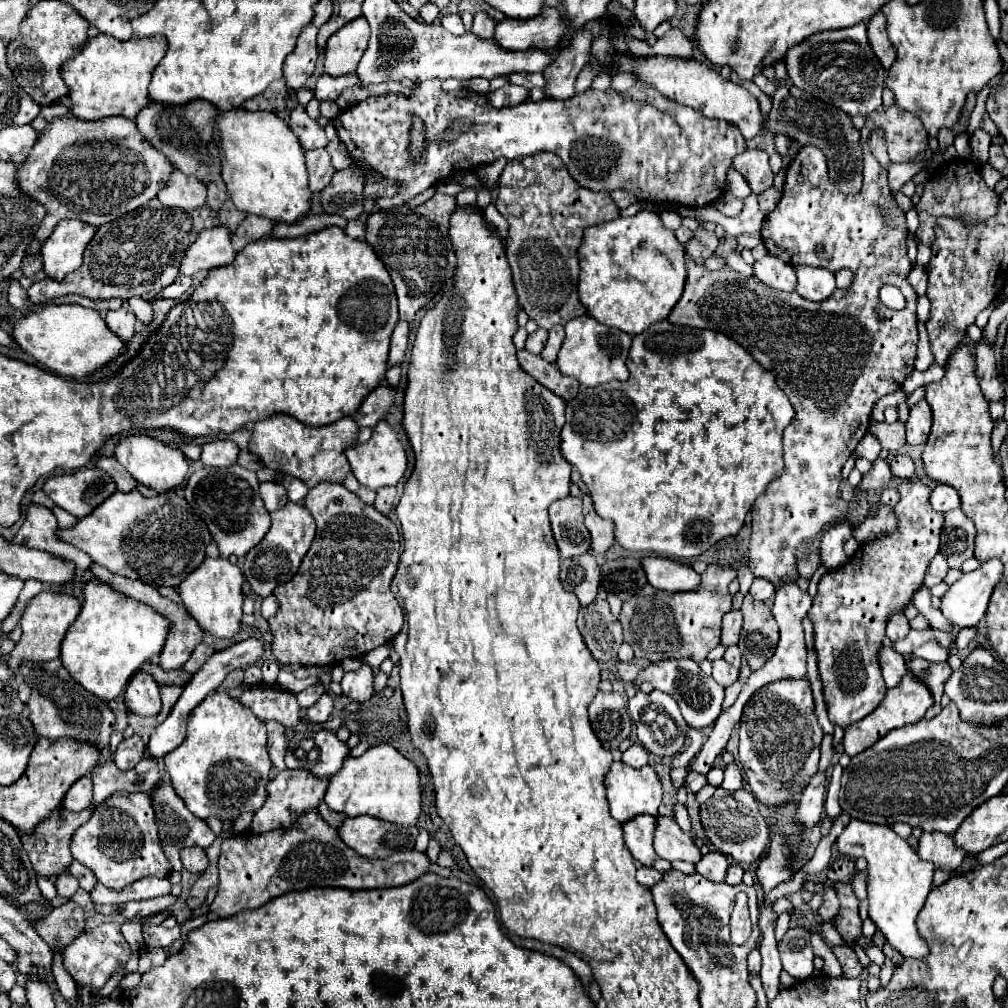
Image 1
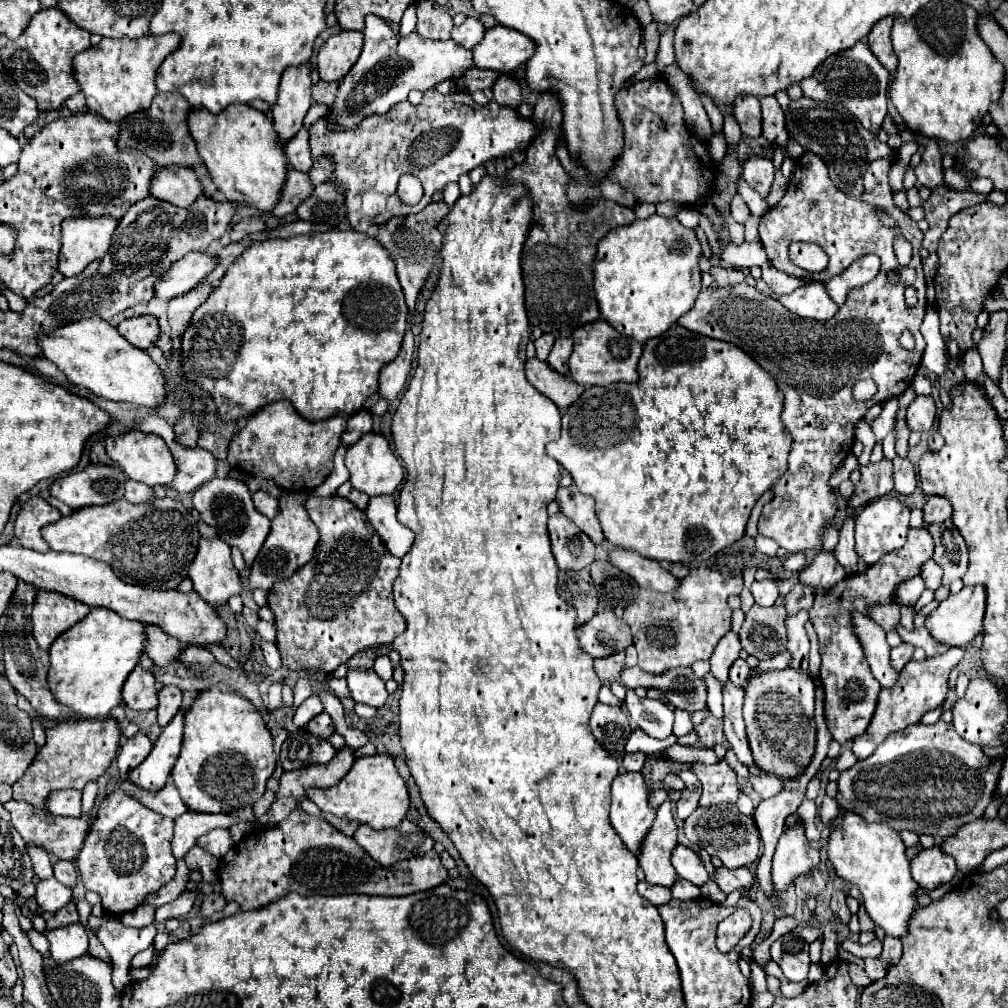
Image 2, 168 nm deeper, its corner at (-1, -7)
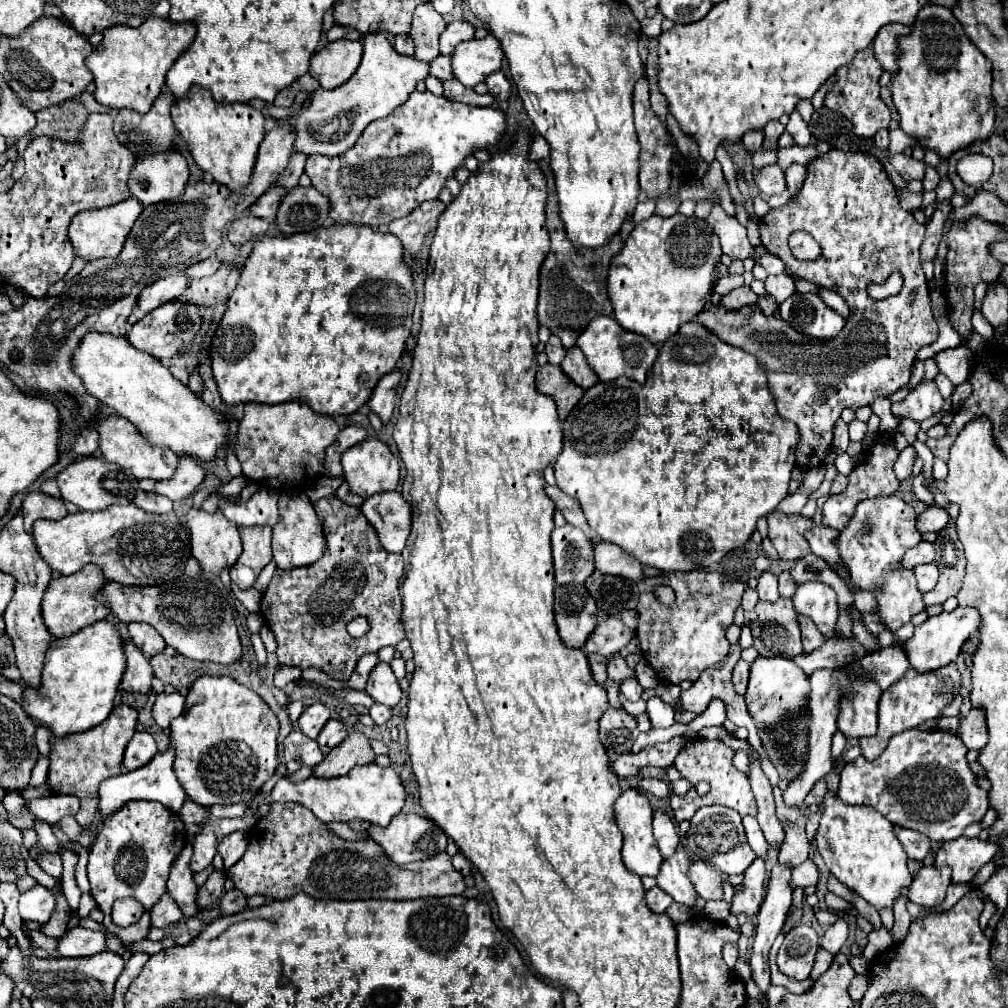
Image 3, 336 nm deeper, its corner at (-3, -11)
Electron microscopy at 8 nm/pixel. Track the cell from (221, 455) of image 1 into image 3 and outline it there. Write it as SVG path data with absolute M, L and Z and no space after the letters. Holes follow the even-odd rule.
M180 455L178 471L174 473L174 477L158 481L154 491L168 497L170 501L184 501L196 493L204 477L206 469L198 463L198 459L190 459L190 455Z

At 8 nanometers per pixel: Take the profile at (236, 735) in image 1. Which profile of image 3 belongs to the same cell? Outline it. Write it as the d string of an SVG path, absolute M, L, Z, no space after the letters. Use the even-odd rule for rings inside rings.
M202 675L190 687L186 697L184 711L178 719L172 721L172 745L176 749L174 773L182 787L194 803L202 807L212 805L234 805L234 803L250 803L260 787L274 775L278 767L278 719L270 711L270 707L254 695L254 691L242 687L230 677Z

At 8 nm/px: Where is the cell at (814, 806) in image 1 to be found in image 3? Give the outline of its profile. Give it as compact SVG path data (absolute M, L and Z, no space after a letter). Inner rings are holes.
M776 863L768 881L768 889L766 889L766 899L758 911L758 925L756 925L756 937L754 937L754 945L752 945L752 955L748 959L752 973L754 973L754 981L758 983L758 987L762 989L762 993L766 993L768 985L770 985L770 969L768 969L768 951L774 943L774 939L780 935L780 929L784 925L786 913L790 909L792 903L792 887L790 887L790 879L792 879L792 865L790 863Z

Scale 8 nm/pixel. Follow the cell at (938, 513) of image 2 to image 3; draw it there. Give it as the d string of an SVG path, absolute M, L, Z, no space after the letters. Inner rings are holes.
M926 507L926 509L920 511L916 527L918 527L920 533L924 533L924 531L940 531L948 523L948 519L950 517L948 517L948 513L944 509L940 509L940 507Z

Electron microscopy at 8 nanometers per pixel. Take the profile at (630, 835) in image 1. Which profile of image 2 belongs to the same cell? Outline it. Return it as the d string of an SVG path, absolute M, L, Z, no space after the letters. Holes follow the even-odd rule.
M672 791L666 803L658 809L656 821L652 825L652 831L648 831L648 839L644 841L644 855L640 855L640 867L646 875L648 883L662 885L662 887L674 887L678 881L678 875L670 863L672 851L678 845L678 825L672 817L672 800L679 800L682 792Z

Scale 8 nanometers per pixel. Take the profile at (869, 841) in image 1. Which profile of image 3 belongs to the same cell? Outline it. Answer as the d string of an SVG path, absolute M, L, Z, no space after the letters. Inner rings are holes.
M826 793L824 805L816 841L826 867L840 883L850 887L878 911L892 909L902 889L912 883L912 875L906 867L908 857L896 837L894 825L872 807L846 805L832 793Z

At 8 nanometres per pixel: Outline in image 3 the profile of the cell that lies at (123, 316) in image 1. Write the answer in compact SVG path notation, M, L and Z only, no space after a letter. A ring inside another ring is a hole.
M166 303L154 311L150 311L144 319L132 325L126 339L140 351L154 355L156 359L170 359L178 353L186 353L192 347L192 339L200 331L200 313L192 305L174 305Z

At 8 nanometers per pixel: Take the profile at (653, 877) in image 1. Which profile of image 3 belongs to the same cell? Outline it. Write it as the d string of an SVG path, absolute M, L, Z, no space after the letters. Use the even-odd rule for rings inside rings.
M652 887L646 891L646 903L654 913L666 913L666 909L672 905L674 899L670 899L670 895L666 895L662 889Z

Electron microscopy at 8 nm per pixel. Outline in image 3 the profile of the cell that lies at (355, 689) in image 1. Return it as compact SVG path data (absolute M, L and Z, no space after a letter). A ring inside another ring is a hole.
M378 663L372 669L364 691L376 703L386 705L386 707L394 707L400 701L400 695L402 695L400 685L398 685L398 679L394 677L394 673L392 673L392 669L390 669L388 663Z

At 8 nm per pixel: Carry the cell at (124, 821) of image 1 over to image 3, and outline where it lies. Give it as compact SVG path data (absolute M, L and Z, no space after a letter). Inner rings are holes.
M154 801L126 803L126 807L120 807L114 815L110 815L110 819L106 819L106 823L102 823L88 855L86 873L92 887L90 893L104 913L102 923L108 931L118 935L126 943L142 941L146 937L150 929L150 909L166 893L170 867L184 843L186 827L180 817L174 811L168 811L162 803ZM122 897L132 897L144 907L142 917L128 927L118 927L110 917L112 903Z

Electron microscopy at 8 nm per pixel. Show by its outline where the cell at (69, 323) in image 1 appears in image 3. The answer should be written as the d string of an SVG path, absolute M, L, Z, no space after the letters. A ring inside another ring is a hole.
M86 333L74 349L72 369L92 397L134 423L152 445L168 447L178 455L196 455L204 461L222 455L228 443L228 425L220 423L220 415L174 379L158 359L134 349L126 337Z

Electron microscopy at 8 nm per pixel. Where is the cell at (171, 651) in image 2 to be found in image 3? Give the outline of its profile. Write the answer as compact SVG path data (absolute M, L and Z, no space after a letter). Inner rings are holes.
M130 623L128 625L128 635L132 639L132 643L150 659L154 653L162 653L166 643L164 639L158 635L158 631L154 631L154 627L146 625L146 623Z

